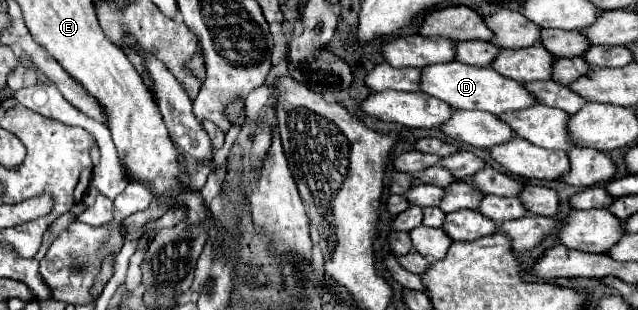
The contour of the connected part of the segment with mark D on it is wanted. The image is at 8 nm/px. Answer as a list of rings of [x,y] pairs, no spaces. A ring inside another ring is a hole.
[[[447,61],[447,63],[423,67],[419,91],[445,101],[453,109],[479,109],[479,111],[487,111],[493,115],[525,109],[527,105],[537,103],[535,99],[531,99],[531,93],[527,93],[527,89],[523,89],[523,83],[507,81],[507,77],[495,73],[491,67],[471,67],[471,65],[463,65],[459,61]]]

